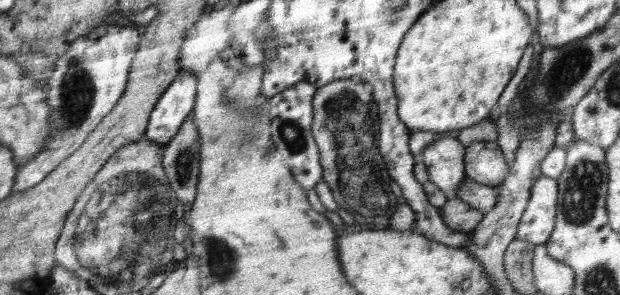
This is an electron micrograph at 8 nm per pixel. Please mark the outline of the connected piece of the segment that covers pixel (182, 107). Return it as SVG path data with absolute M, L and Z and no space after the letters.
M177 74L176 79L162 93L150 114L144 135L148 141L156 143L162 149L168 145L168 141L172 141L172 137L180 131L184 119L194 109L197 85L198 75Z

